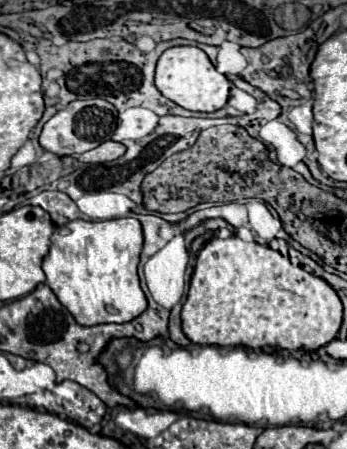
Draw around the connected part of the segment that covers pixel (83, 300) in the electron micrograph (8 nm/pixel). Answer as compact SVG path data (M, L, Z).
M135 218L103 222L73 220L53 232L49 252L43 258L43 272L59 302L67 306L79 324L129 322L147 308L137 276L141 246L143 230Z

